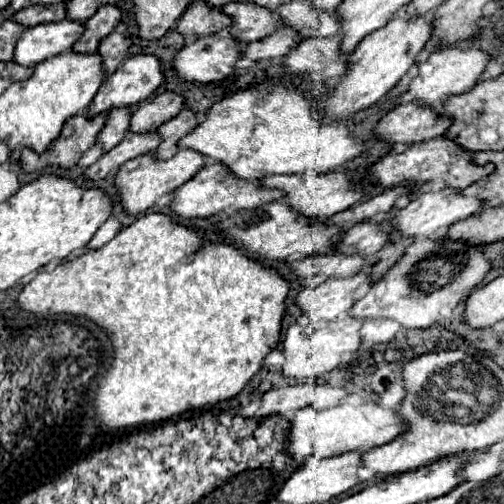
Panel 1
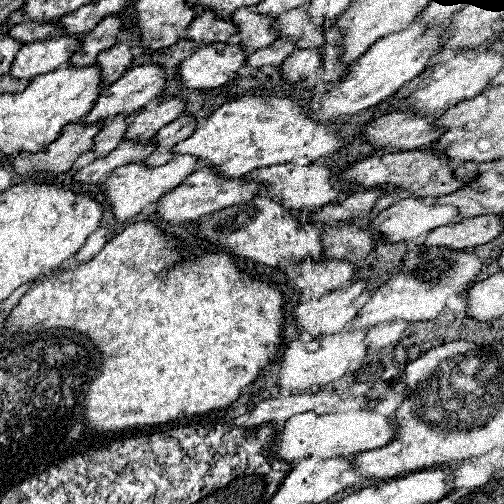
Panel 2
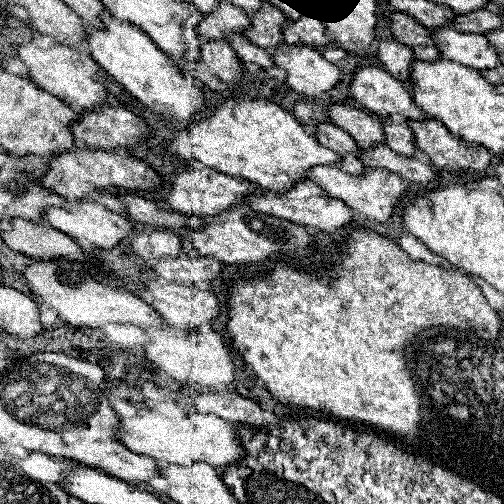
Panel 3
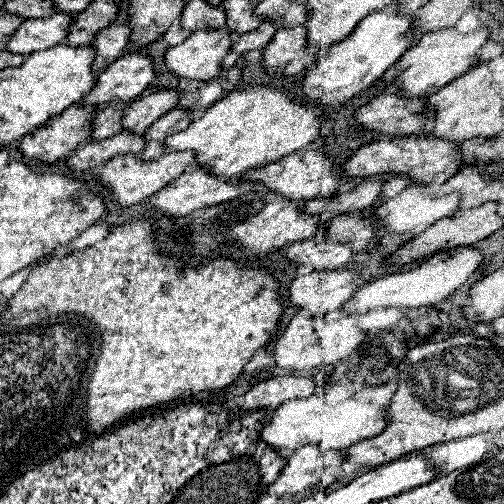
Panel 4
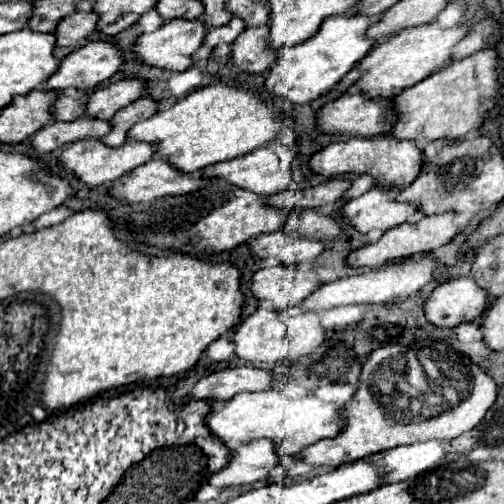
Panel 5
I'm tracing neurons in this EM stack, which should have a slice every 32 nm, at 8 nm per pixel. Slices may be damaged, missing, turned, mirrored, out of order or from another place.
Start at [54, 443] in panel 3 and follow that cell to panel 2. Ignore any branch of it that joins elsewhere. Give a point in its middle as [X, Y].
[419, 446]

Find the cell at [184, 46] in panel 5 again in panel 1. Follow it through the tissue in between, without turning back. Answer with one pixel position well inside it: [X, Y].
[206, 62]

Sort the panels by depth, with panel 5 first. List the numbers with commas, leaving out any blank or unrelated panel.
5, 4, 3, 2, 1

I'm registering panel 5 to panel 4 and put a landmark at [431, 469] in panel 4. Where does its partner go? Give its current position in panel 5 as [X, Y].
[391, 471]

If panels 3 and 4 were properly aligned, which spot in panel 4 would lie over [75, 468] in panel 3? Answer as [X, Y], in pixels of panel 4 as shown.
[438, 449]

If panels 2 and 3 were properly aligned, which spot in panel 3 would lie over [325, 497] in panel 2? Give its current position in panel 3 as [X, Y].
[179, 503]

